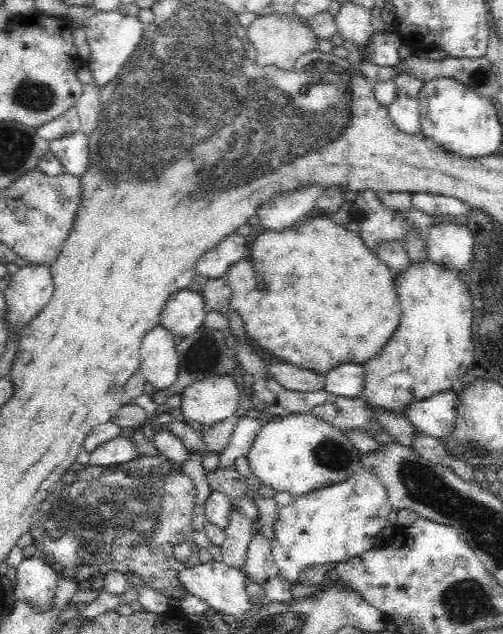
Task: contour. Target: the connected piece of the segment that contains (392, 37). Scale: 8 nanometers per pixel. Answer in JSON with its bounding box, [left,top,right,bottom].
[359,33,404,67]

